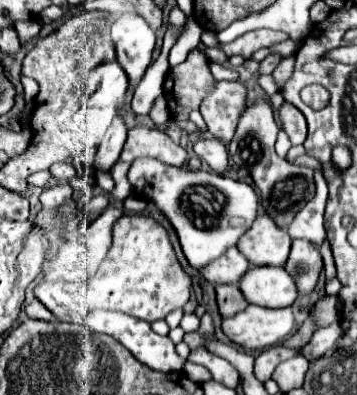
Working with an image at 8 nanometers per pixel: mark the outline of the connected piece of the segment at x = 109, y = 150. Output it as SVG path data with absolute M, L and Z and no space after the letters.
M115 117L111 121L111 125L109 125L109 131L103 137L103 143L101 143L99 151L97 151L95 167L99 167L99 169L111 169L113 163L117 161L121 149L123 149L125 137L127 137L127 127L125 127L125 123L123 123L121 117Z

